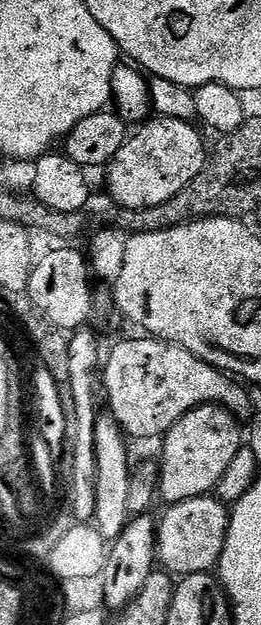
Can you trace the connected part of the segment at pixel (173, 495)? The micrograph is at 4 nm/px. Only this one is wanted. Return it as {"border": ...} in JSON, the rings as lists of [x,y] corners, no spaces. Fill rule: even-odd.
{"border":[[[198,406],[189,412],[185,412],[179,420],[169,428],[169,432],[163,435],[163,462],[158,463],[159,467],[159,492],[158,497],[164,498],[164,503],[170,504],[193,500],[194,498],[208,495],[216,489],[220,479],[229,468],[233,458],[237,456],[245,446],[245,434],[239,431],[236,417],[223,406]]]}

